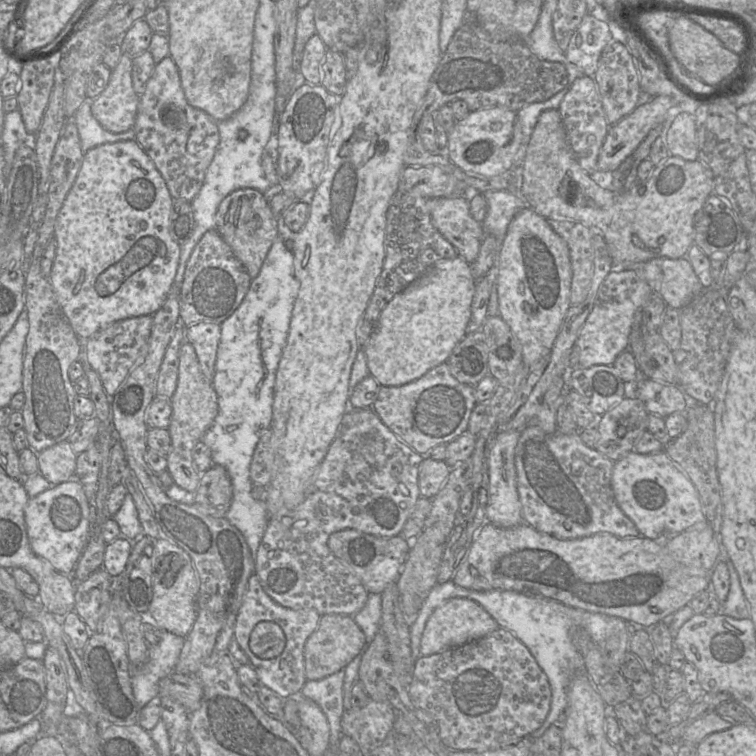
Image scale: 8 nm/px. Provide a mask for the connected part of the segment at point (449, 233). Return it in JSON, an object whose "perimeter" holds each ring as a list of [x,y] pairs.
{"perimeter":[[[463,196],[430,200],[433,226],[456,249],[458,256],[473,263],[485,237],[482,223],[470,214],[469,201]]]}

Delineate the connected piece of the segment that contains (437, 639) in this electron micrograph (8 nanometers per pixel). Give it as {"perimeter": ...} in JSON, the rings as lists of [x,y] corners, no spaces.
{"perimeter":[[[451,598],[429,616],[421,637],[420,654],[429,656],[463,645],[486,636],[498,627],[492,616],[477,602],[466,598]]]}

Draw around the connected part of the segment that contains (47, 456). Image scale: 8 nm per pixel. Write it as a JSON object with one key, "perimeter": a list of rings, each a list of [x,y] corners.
{"perimeter":[[[68,441],[44,449],[37,455],[39,472],[52,486],[75,477],[77,455]]]}

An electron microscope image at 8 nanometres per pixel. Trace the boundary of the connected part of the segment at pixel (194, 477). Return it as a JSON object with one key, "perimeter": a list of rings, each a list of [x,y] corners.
{"perimeter":[[[188,341],[179,350],[178,382],[170,402],[172,415],[167,429],[171,437],[171,451],[166,457],[167,471],[177,486],[194,493],[202,473],[195,467],[192,451],[213,424],[218,413],[218,401],[212,382],[202,373],[196,352]]]}

